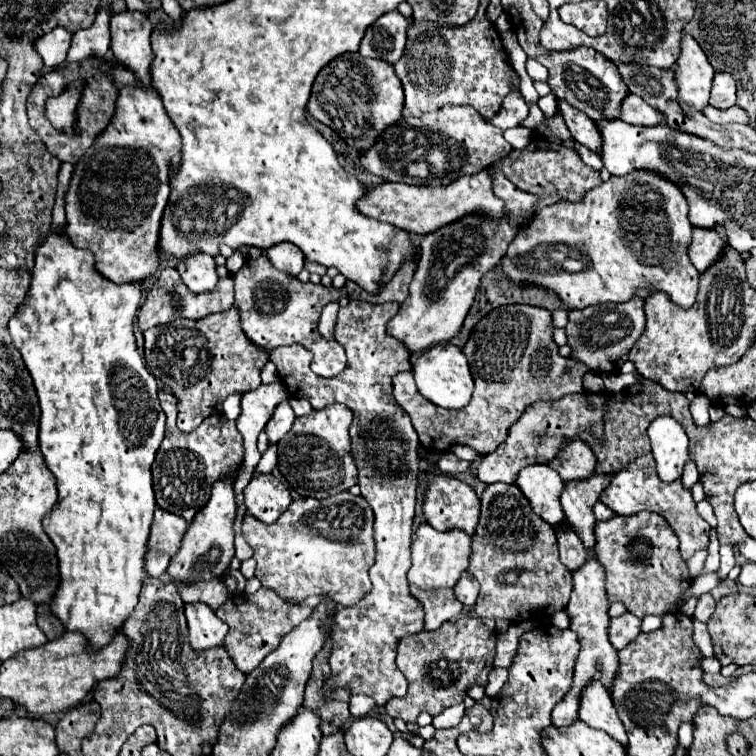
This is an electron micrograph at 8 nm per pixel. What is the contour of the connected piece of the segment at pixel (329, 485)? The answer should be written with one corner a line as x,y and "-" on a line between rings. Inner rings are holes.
328,405
320,411
314,411
312,415
306,417
296,417
292,429
288,435
284,435
278,441
278,469
284,475
284,479
290,483
290,487
300,495
300,497
316,497
316,499
326,499
328,495
336,495
342,491
348,491
358,483
358,467
352,457
352,439
350,439
350,425
352,425
354,413
346,405

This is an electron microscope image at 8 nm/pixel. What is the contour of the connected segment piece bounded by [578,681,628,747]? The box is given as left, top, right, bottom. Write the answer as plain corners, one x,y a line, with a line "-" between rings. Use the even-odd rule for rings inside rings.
592,681
582,689
578,717
590,727
606,731
608,735
612,735
616,741
620,741
626,747
626,739
628,739
626,731
614,711
614,705
606,687
600,681

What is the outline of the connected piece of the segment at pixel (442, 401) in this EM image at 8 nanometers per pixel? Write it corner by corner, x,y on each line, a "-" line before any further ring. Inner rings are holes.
452,343
432,345
430,349
426,349
418,357
412,371
414,371
414,377
416,377
418,391
422,391
422,395
428,401
432,401
434,405
440,405
444,409
460,409
460,407
470,403
474,381
472,381
468,359
462,353
462,349
458,349
456,345
452,345

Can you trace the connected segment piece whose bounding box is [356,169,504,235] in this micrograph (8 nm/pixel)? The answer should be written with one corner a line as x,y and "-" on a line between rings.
480,171
476,175
462,175
450,185
444,187
426,187
426,185
406,185
406,183
380,183
366,187
366,195
356,203
358,211
370,219
390,223
408,233
426,235
428,231
436,231
438,227
460,219
468,211
482,211
488,217
502,217
504,203
498,201
492,193
490,171

